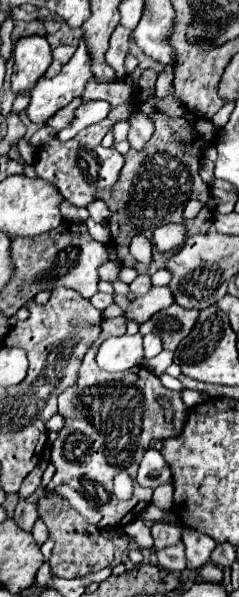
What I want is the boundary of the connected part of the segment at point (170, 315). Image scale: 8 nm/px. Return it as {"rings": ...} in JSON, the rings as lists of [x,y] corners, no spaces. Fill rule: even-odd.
{"rings":[[[172,304],[170,308],[156,312],[148,322],[144,322],[140,326],[140,334],[156,332],[162,338],[166,350],[176,350],[178,344],[192,332],[198,316],[200,312],[196,308],[188,310],[180,304]]]}

